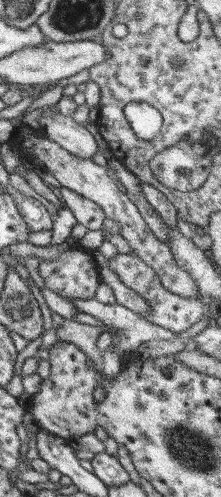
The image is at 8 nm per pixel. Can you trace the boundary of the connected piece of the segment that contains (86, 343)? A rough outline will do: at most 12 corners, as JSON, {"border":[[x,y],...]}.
{"border":[[69,319],[54,329],[60,342],[70,342],[101,374],[96,338],[101,327]]}

